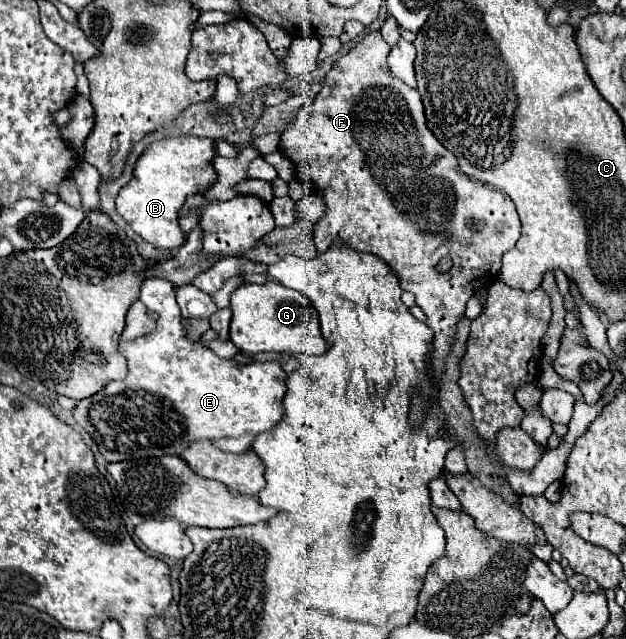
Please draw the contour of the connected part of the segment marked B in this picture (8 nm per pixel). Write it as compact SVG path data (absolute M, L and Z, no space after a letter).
M164 135L148 145L134 167L134 175L116 197L116 211L126 223L148 243L158 249L174 251L184 243L184 235L178 227L178 209L192 193L208 189L216 181L212 167L214 143L196 135Z

